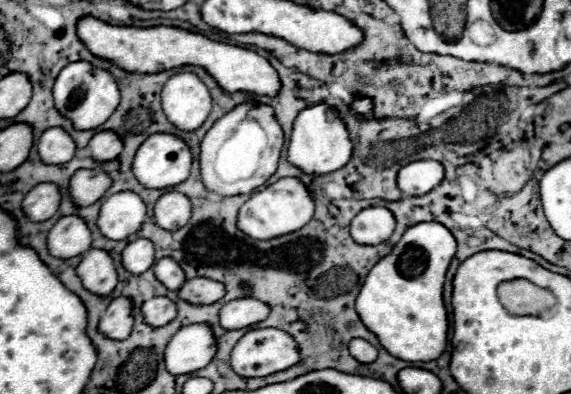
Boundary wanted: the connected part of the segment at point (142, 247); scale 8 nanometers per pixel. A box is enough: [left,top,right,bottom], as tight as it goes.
[122,237,154,275]

